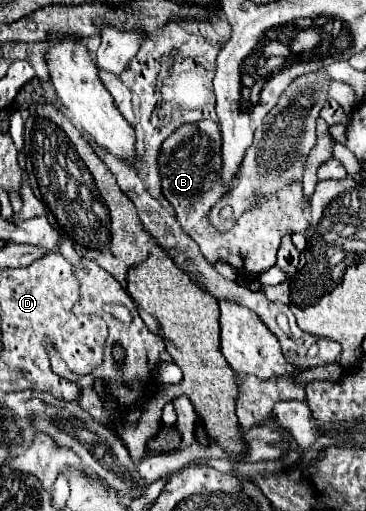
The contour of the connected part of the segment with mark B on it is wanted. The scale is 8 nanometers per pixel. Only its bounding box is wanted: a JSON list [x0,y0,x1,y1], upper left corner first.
[159,119,309,275]

